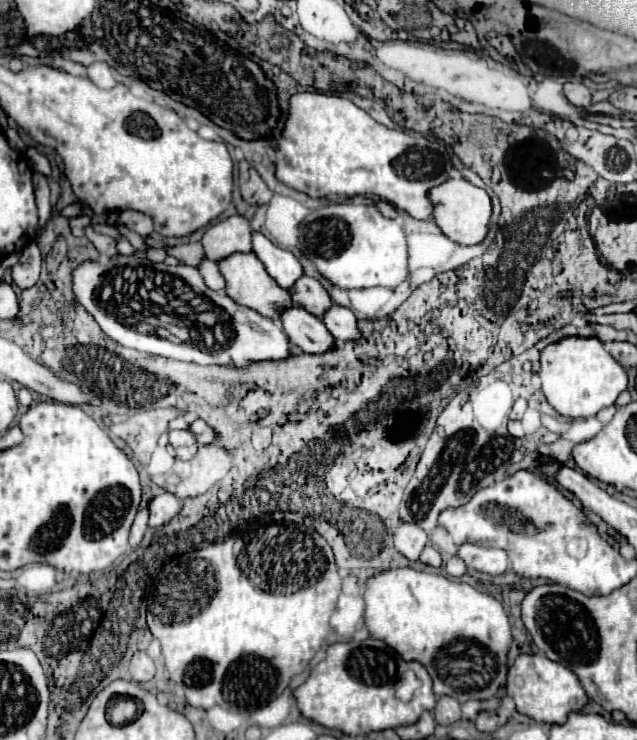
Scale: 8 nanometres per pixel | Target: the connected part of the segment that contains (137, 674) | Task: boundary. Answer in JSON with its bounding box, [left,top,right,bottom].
[130,652,156,682]

